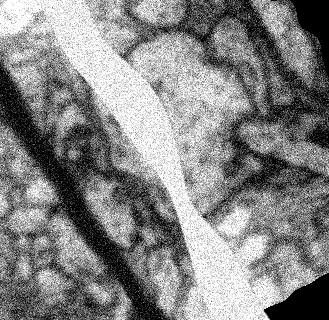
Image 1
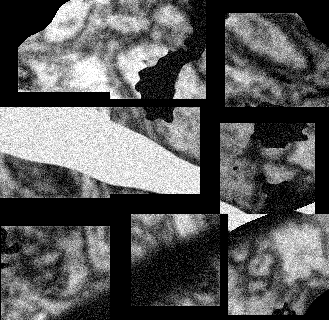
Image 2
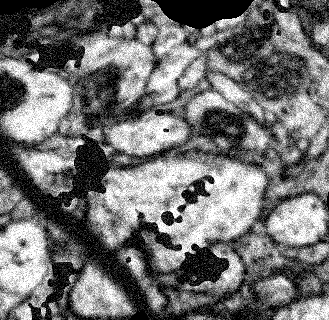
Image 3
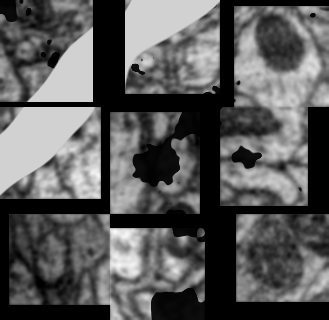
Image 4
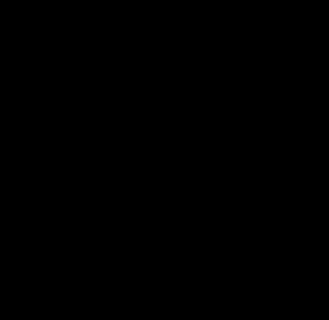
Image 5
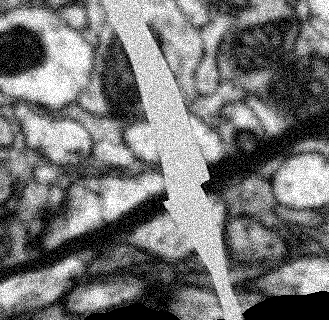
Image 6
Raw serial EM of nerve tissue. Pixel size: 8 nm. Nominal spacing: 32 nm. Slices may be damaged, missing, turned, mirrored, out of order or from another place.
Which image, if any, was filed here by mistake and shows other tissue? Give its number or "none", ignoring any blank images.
none

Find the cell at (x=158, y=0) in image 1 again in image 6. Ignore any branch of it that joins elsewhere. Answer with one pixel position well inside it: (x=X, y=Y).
(x=306, y=182)

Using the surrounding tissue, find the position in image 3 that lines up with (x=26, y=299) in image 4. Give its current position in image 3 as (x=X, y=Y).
(x=302, y=314)

